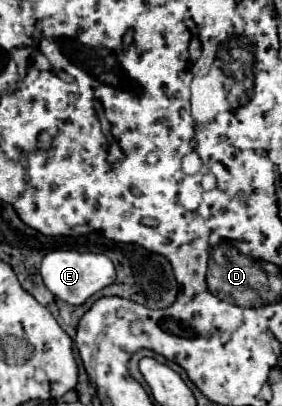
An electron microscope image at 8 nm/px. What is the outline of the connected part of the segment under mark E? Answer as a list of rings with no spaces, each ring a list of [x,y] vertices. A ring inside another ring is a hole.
[[[51,251],[43,257],[39,269],[45,287],[61,301],[69,305],[83,305],[89,297],[99,293],[101,289],[113,285],[115,267],[107,255],[99,253],[79,253],[79,251]]]

